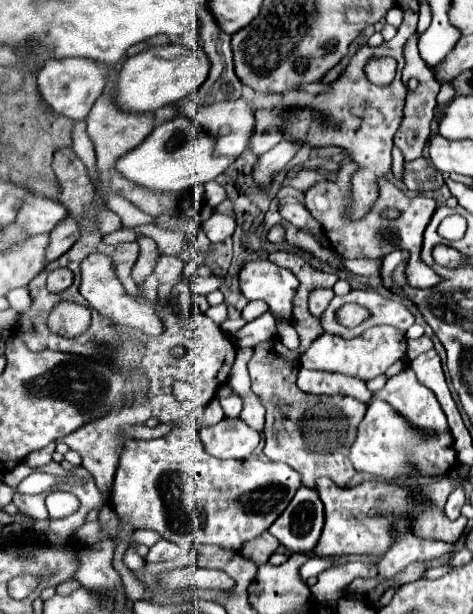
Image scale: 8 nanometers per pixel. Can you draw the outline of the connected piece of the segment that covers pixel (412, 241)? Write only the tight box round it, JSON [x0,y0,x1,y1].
[305,172,441,288]

